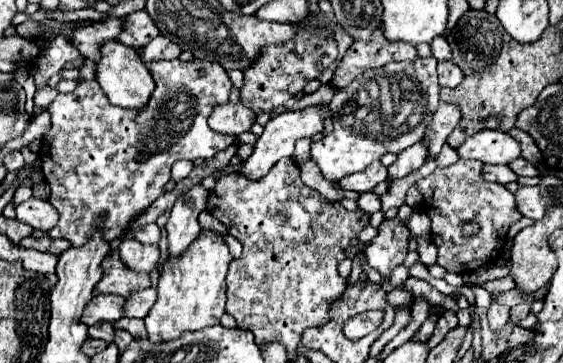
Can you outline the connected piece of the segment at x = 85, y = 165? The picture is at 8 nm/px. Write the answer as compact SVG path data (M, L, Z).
M176 59L176 61L148 63L148 69L150 69L150 73L152 73L152 77L154 77L154 81L156 81L156 89L154 89L154 95L152 95L150 103L148 103L142 111L114 107L114 105L106 99L104 91L98 87L96 79L92 79L92 81L80 79L78 85L76 85L76 89L74 89L72 93L64 93L64 95L60 93L60 95L54 99L54 103L48 107L50 115L52 115L52 127L50 127L50 131L42 137L42 145L40 145L38 157L40 157L40 161L42 161L42 173L44 173L44 179L46 179L46 183L50 185L50 197L48 197L48 201L50 201L52 207L60 213L60 221L58 221L58 225L52 227L52 229L48 231L50 237L54 237L54 239L66 239L66 241L70 241L74 247L82 247L88 239L92 239L94 233L100 231L102 239L106 239L106 243L110 243L113 239L116 239L122 231L124 231L124 227L134 219L134 215L140 215L148 205L152 205L158 197L162 197L162 195L166 193L164 187L166 187L166 183L170 181L170 167L172 167L174 161L178 161L178 159L190 159L190 161L194 161L194 159L198 159L198 157L202 155L200 149L214 149L214 155L216 155L216 153L220 153L222 149L226 149L228 145L234 143L234 137L230 137L230 135L222 135L222 133L216 133L216 131L212 131L212 129L208 127L208 117L210 117L210 113L214 111L216 105L228 101L228 97L230 97L230 89L232 89L232 81L230 81L230 77L226 75L226 71L224 71L222 67L218 67L218 63L210 63L210 61L204 61L204 59L192 59L192 61L184 63L184 61Z

